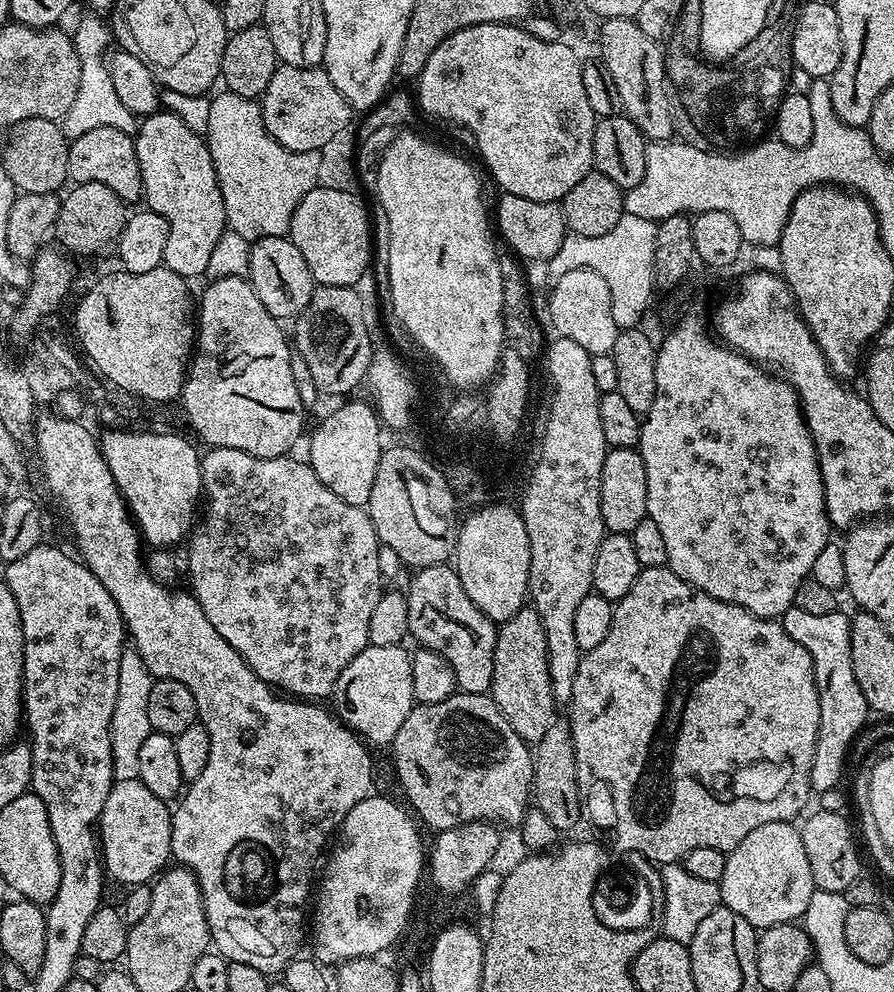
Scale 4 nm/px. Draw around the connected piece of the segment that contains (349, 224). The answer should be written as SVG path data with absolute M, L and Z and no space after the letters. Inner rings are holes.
M317 186L302 198L293 212L287 235L306 258L313 280L320 276L317 285L350 288L353 287L352 272L356 272L356 268L369 271L372 264L372 224L368 221L367 206L358 197L356 192Z

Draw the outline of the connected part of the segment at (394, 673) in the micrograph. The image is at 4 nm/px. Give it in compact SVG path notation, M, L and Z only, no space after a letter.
M369 644L342 670L330 700L336 703L334 712L361 740L372 744L391 745L402 722L414 707L412 658L409 649L399 644L376 646Z

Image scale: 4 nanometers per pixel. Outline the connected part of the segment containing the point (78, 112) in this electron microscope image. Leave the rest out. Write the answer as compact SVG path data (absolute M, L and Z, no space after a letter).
M91 10L85 12L80 20L80 29L74 32L76 52L80 56L78 94L64 119L59 121L60 128L69 141L77 140L82 134L86 134L86 130L98 130L98 126L114 126L114 130L135 133L138 118L133 112L126 110L126 106L122 106L122 98L114 94L114 82L110 82L106 53L109 51L108 43L114 39L114 33L103 15Z

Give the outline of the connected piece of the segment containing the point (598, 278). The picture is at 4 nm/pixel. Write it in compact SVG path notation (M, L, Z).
M579 268L559 273L555 282L548 300L548 318L556 334L577 342L592 355L609 355L620 329L614 322L612 295L606 280L596 271Z

